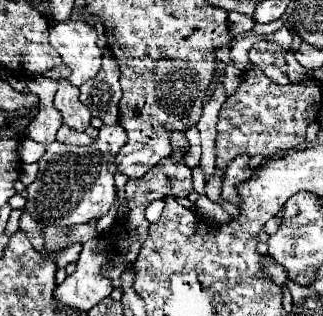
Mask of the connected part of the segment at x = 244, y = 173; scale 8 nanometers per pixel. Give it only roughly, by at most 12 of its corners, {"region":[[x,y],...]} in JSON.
{"region":[[248,155],[236,157],[222,179],[222,199],[240,205],[238,185],[252,177]]}

